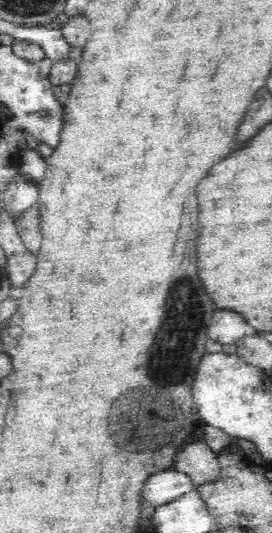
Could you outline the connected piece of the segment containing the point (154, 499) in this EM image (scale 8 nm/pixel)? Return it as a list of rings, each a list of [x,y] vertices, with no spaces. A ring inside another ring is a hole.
[[[174,469],[156,472],[150,475],[142,489],[142,503],[160,507],[176,501],[178,497],[193,491],[190,476]]]

